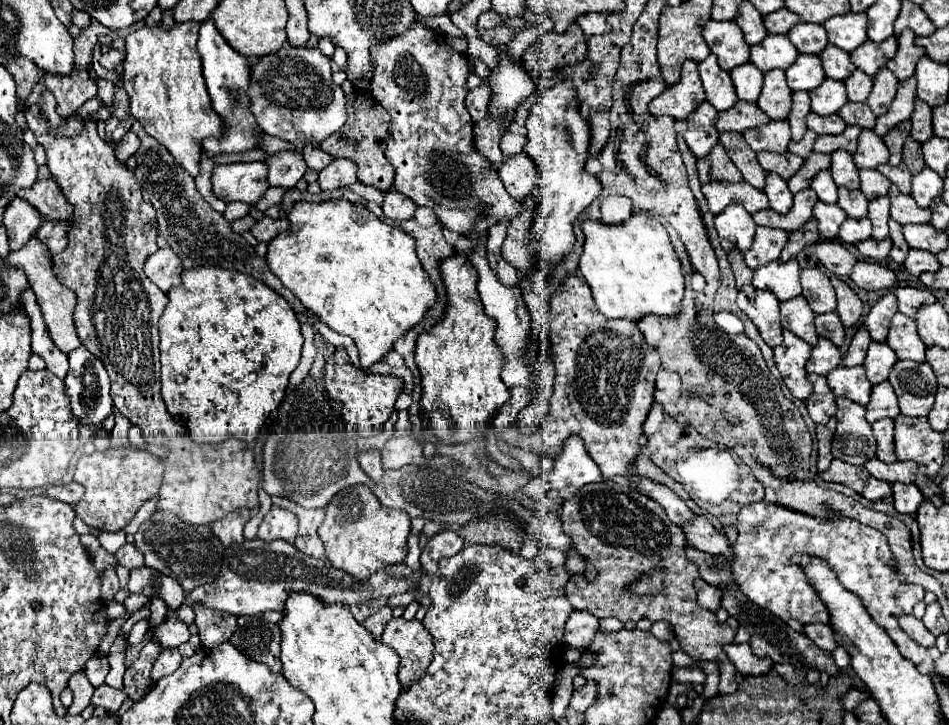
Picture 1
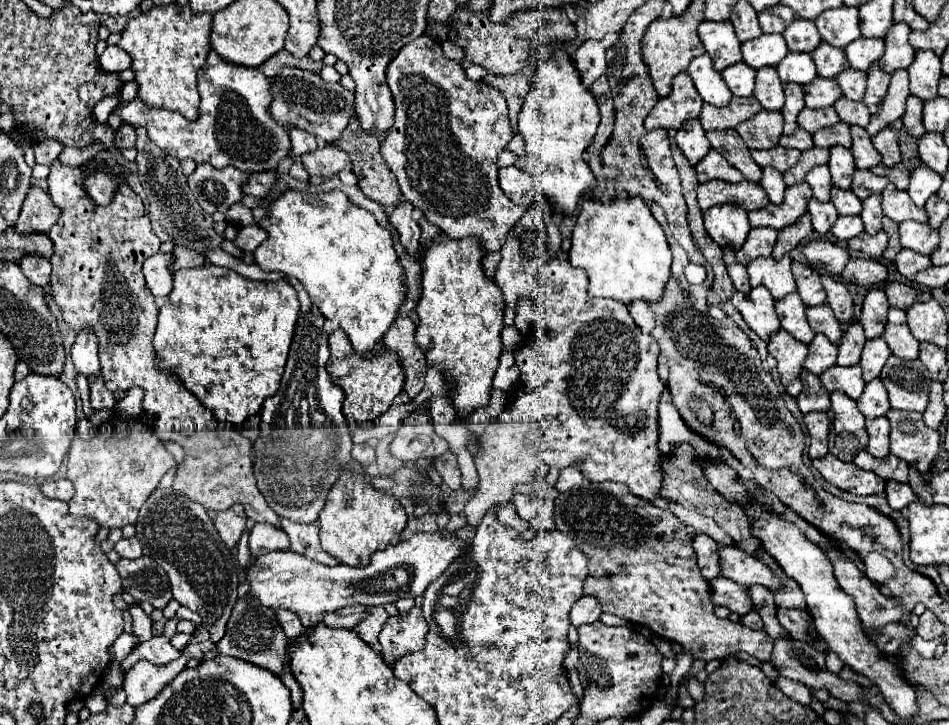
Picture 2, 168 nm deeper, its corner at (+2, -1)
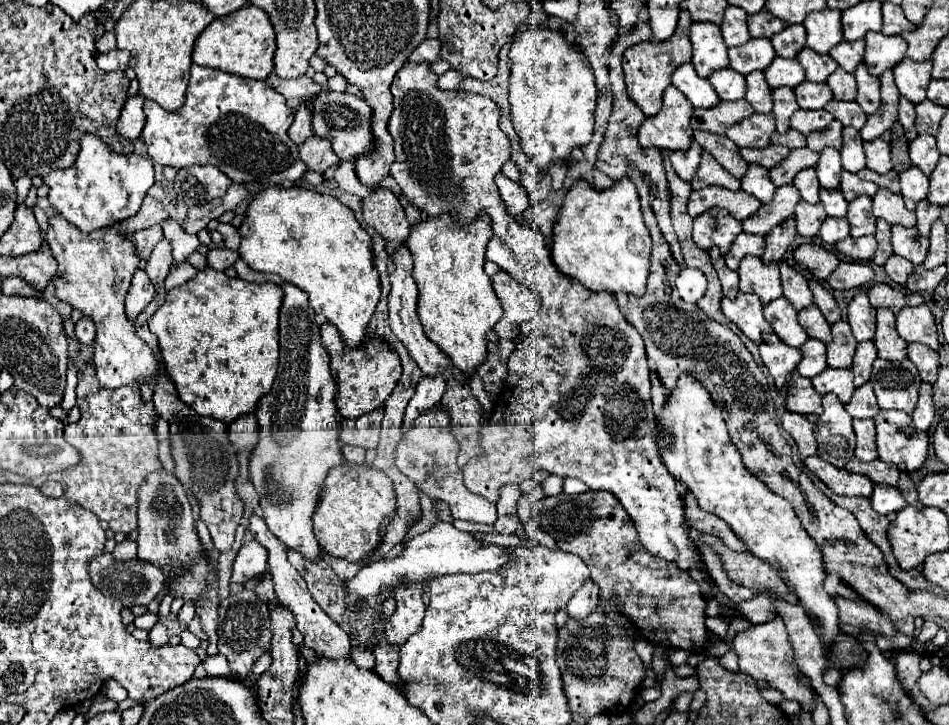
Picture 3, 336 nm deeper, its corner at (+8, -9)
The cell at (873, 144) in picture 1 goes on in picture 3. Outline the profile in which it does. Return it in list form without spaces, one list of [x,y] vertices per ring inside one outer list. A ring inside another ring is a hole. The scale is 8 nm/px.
[[[846,126],[842,130],[842,168],[848,172],[860,172],[866,164],[862,138],[856,128]]]

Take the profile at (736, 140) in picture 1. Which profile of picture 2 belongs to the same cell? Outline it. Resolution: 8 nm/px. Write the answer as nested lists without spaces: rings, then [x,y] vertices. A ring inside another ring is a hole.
[[[722,130],[722,132],[706,132],[712,148],[718,150],[734,168],[738,168],[746,180],[760,182],[762,168],[752,160],[750,150],[742,142],[736,130]]]

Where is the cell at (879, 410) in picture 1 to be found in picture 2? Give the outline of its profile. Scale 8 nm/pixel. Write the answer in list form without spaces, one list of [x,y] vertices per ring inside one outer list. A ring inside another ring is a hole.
[[[880,378],[868,382],[864,392],[862,392],[862,396],[856,402],[858,402],[858,410],[864,414],[864,418],[886,416],[888,410],[890,410],[888,394],[886,394],[886,388],[880,382]]]

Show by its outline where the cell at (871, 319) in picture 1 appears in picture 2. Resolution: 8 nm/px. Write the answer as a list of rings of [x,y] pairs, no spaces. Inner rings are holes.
[[[872,288],[866,294],[862,314],[860,314],[860,324],[864,326],[866,338],[880,338],[882,336],[888,308],[890,308],[890,304],[888,304],[888,298],[886,298],[884,290]]]

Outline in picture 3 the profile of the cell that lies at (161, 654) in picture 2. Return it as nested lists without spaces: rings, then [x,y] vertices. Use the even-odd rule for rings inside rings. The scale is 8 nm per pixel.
[[[156,624],[152,630],[150,630],[150,644],[152,646],[162,646],[168,642],[168,630],[164,624]]]

